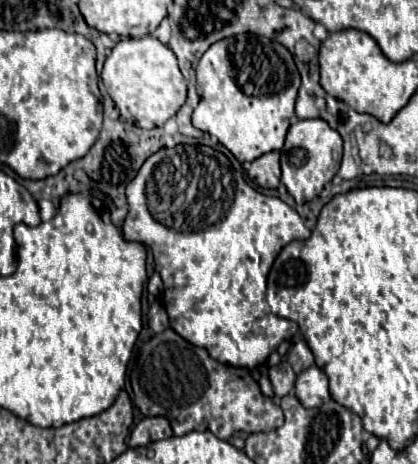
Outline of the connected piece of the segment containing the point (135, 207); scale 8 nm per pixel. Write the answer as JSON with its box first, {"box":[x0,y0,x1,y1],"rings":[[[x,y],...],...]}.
{"box":[122,146,310,368],"rings":[[[174,146],[174,148],[160,148],[158,152],[154,152],[138,170],[138,176],[126,186],[126,198],[128,198],[128,216],[122,224],[122,232],[126,240],[134,240],[134,242],[142,242],[148,248],[154,248],[154,256],[156,256],[156,270],[164,282],[164,306],[170,318],[170,326],[184,338],[190,340],[190,344],[198,344],[200,348],[206,348],[210,352],[210,356],[222,364],[230,364],[230,366],[244,366],[244,368],[256,368],[262,362],[266,362],[266,358],[278,348],[278,344],[282,340],[288,340],[296,334],[298,324],[294,324],[292,320],[274,316],[272,312],[268,312],[266,306],[266,276],[272,268],[274,258],[278,256],[278,252],[292,240],[306,240],[310,236],[310,230],[304,226],[304,220],[300,218],[300,214],[290,208],[286,202],[282,202],[280,198],[274,196],[264,196],[260,192],[256,192],[252,186],[248,186],[248,182],[244,180],[242,172],[238,168],[232,166],[230,158],[210,146]]]}

